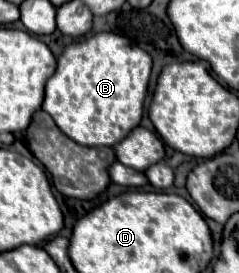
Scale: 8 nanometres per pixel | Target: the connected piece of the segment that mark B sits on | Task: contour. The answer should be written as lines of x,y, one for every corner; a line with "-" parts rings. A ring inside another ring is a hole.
96,33
68,45
58,57
58,69
46,83
42,109
52,115
70,139
92,147
112,147
140,125
150,73
152,57
128,37

